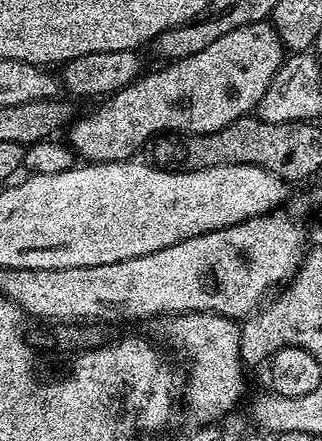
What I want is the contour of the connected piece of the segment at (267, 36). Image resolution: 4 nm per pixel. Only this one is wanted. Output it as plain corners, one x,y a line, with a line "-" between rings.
259,20
246,26
238,26
238,30
230,30
230,34
222,34
218,42
210,42
206,50
198,50
198,54
190,54
190,58
173,60
165,63
157,72
145,71
139,80
126,86
120,92
101,99
93,112
77,115
67,129
67,143
73,153
81,161
93,164
130,160
137,155
140,147
147,145
157,136
165,134
187,134
201,136
222,130
230,126
238,118
249,115
259,104
262,94
266,94
266,86
278,74
281,64
286,59
284,43
278,38
276,29
271,23

